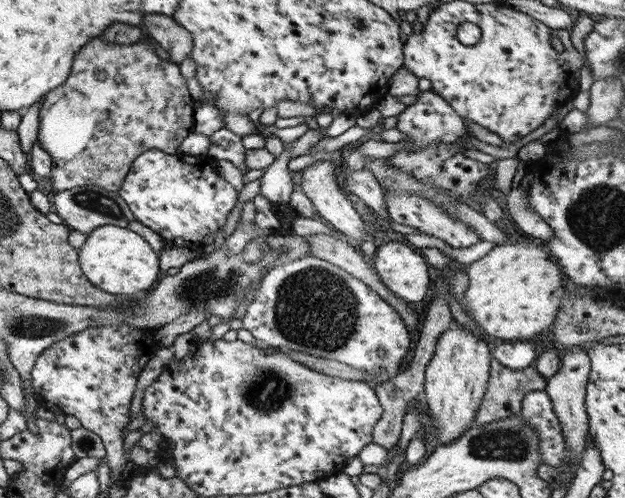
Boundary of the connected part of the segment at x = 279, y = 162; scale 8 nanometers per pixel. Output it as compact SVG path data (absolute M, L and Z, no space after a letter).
M286 146L282 147L281 154L265 168L259 184L259 195L271 204L287 204L293 194L293 182L287 171L287 162L290 152Z

